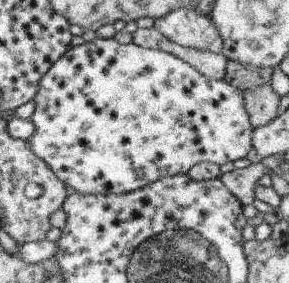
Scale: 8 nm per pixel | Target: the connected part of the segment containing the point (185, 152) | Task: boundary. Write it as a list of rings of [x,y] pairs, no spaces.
[[[95,38],[78,46],[69,46],[67,51],[57,58],[57,61],[47,69],[38,81],[37,91],[33,96],[33,113],[29,121],[33,123],[33,133],[28,142],[33,150],[33,155],[39,157],[45,165],[53,172],[59,181],[62,181],[68,190],[81,193],[81,195],[97,195],[98,193],[111,193],[121,195],[141,189],[149,183],[155,183],[163,177],[186,174],[195,164],[201,162],[213,163],[222,169],[233,165],[236,159],[247,155],[251,149],[251,124],[243,103],[243,91],[233,87],[224,79],[214,80],[205,77],[187,62],[171,53],[161,50],[150,50],[130,44],[119,44],[114,38]]]

